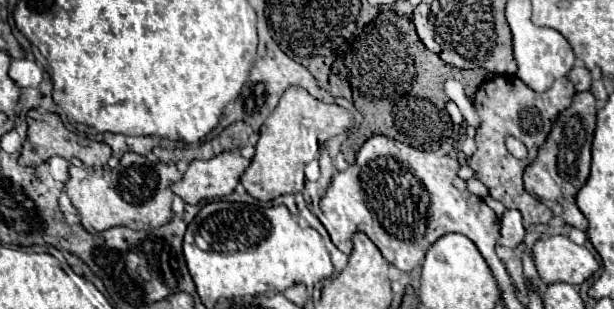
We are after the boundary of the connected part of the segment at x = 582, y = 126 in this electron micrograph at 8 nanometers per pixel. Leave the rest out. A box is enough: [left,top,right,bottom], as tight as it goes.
[524,91,596,231]

